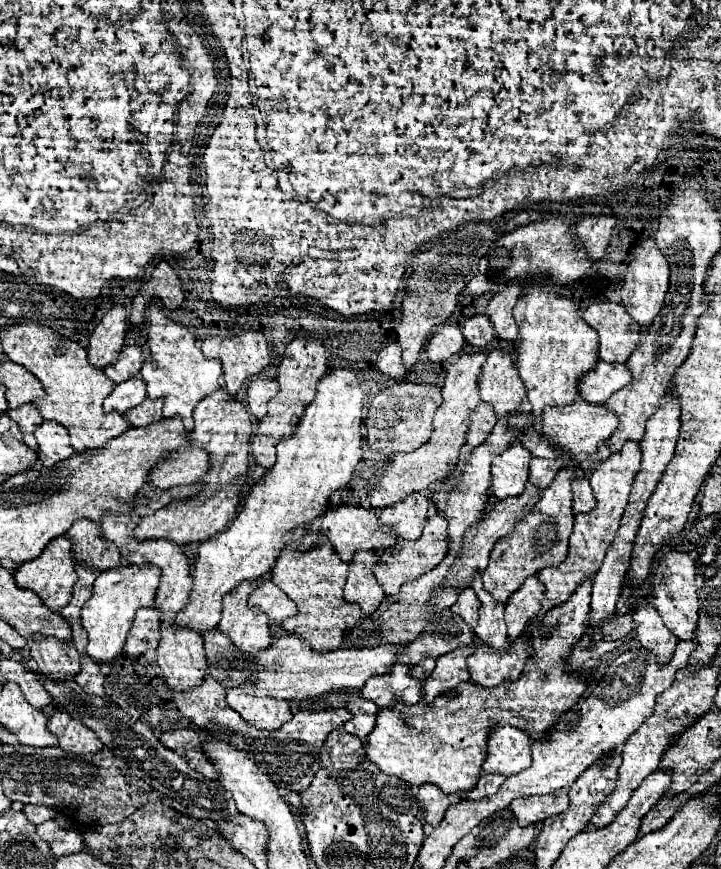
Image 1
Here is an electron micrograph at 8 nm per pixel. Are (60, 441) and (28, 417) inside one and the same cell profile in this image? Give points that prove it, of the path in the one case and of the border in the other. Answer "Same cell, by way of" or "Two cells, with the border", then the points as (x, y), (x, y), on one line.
Two cells, with the border (37, 451), (37, 440), (35, 439), (34, 434), (35, 431), (45, 421)

